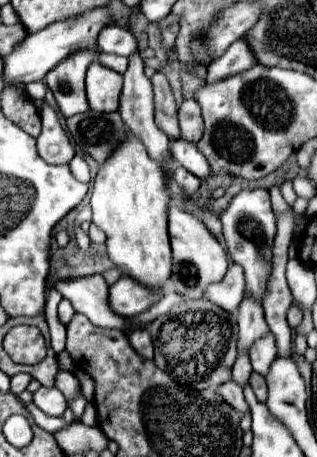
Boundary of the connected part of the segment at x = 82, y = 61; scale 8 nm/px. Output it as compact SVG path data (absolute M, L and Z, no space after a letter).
M80 49L70 57L62 59L50 73L46 73L44 81L54 93L54 99L64 117L72 117L76 113L88 111L88 101L84 93L84 77L88 65L98 57L92 49Z

